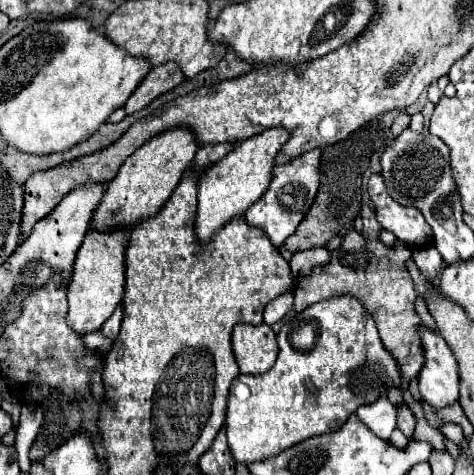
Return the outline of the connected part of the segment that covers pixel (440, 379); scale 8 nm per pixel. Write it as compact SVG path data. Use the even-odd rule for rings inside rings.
M422 326L420 336L426 354L426 364L418 376L420 396L426 404L440 410L458 402L458 362L440 334L434 334Z

